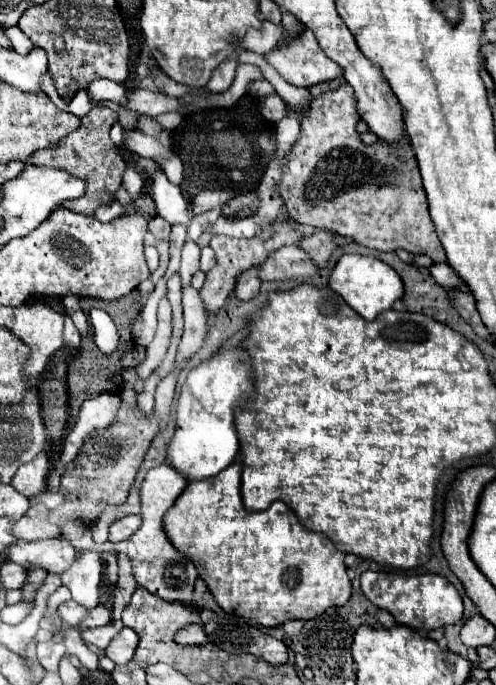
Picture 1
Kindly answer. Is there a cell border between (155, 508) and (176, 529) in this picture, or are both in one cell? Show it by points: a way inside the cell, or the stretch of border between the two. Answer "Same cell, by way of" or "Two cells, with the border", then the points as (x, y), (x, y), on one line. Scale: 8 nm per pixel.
Two cells, with the border (188, 482), (187, 487), (179, 495), (175, 504), (165, 513), (163, 525), (171, 543), (195, 564), (198, 577)

